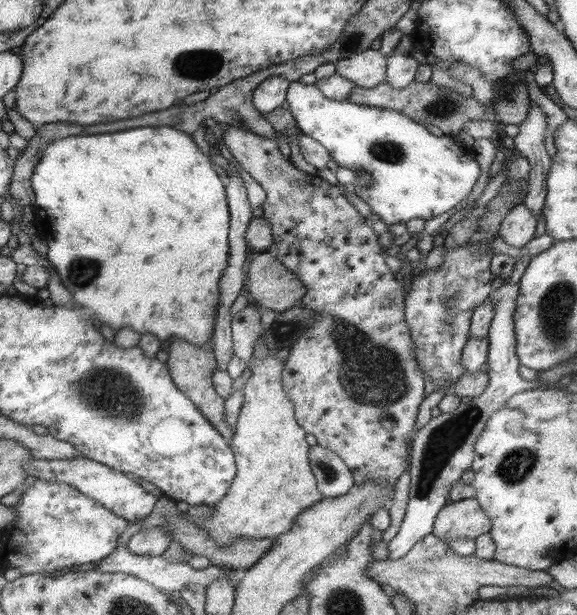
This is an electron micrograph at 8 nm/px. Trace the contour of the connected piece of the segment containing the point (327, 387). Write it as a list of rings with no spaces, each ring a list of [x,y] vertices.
[[[226,125],[226,129],[223,130],[223,141],[237,164],[265,191],[266,197],[261,206],[262,217],[270,223],[271,234],[274,238],[274,244],[266,252],[274,255],[287,270],[291,270],[299,278],[299,282],[306,287],[306,293],[300,298],[298,305],[309,308],[311,312],[317,314],[313,325],[305,330],[305,333],[301,334],[293,345],[289,346],[289,356],[282,369],[282,389],[287,392],[287,399],[294,404],[295,419],[298,420],[298,425],[307,431],[307,434],[313,434],[317,445],[335,452],[343,460],[351,472],[354,486],[363,485],[366,481],[374,481],[382,488],[391,489],[399,478],[399,474],[407,470],[407,444],[409,440],[412,440],[413,422],[415,422],[417,408],[419,408],[419,402],[423,400],[423,390],[425,390],[422,371],[417,368],[417,362],[414,360],[414,344],[410,339],[410,327],[407,326],[407,322],[403,322],[403,289],[405,288],[401,288],[399,282],[393,282],[393,274],[383,262],[383,252],[379,248],[380,244],[377,244],[375,240],[375,234],[371,232],[371,228],[367,226],[363,217],[359,216],[355,208],[347,202],[347,198],[339,192],[339,188],[327,182],[321,184],[316,174],[310,175],[297,170],[290,159],[283,157],[277,149],[277,140],[262,138],[252,134],[251,131]]]

